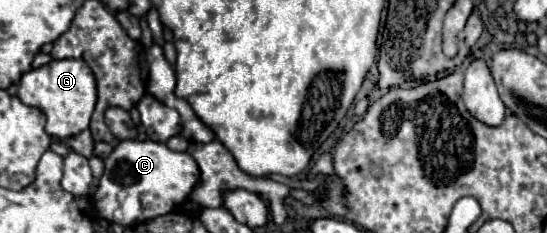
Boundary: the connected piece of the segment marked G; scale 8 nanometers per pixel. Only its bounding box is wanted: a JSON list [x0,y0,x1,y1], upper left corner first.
[18,58,96,138]

